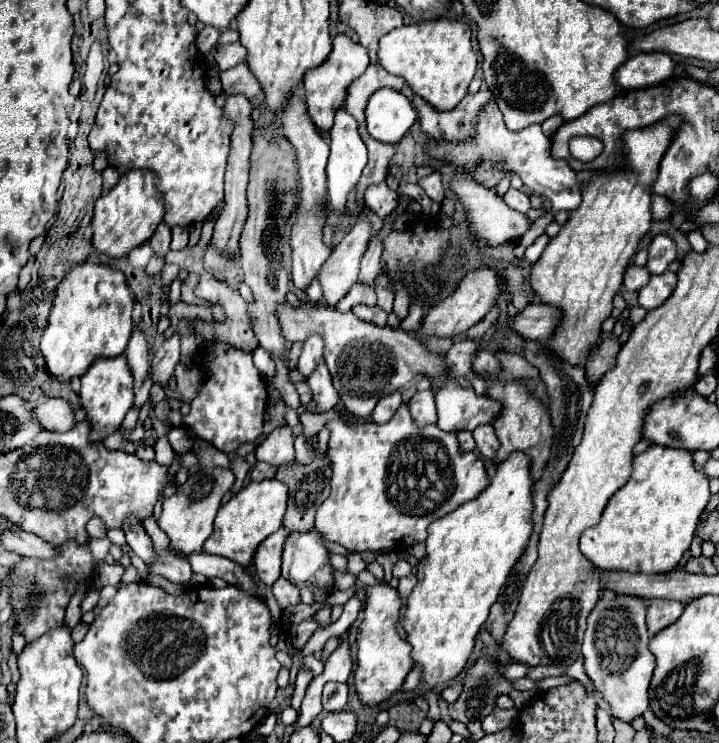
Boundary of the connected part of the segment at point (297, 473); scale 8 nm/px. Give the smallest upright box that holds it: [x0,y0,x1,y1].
[277,437,333,531]

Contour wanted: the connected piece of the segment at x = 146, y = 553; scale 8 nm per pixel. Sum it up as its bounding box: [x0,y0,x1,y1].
[123,521,157,563]

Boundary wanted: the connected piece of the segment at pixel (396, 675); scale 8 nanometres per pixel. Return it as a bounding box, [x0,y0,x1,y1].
[355,585,413,705]

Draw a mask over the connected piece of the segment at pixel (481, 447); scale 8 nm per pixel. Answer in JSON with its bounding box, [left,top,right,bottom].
[473,425,499,459]

